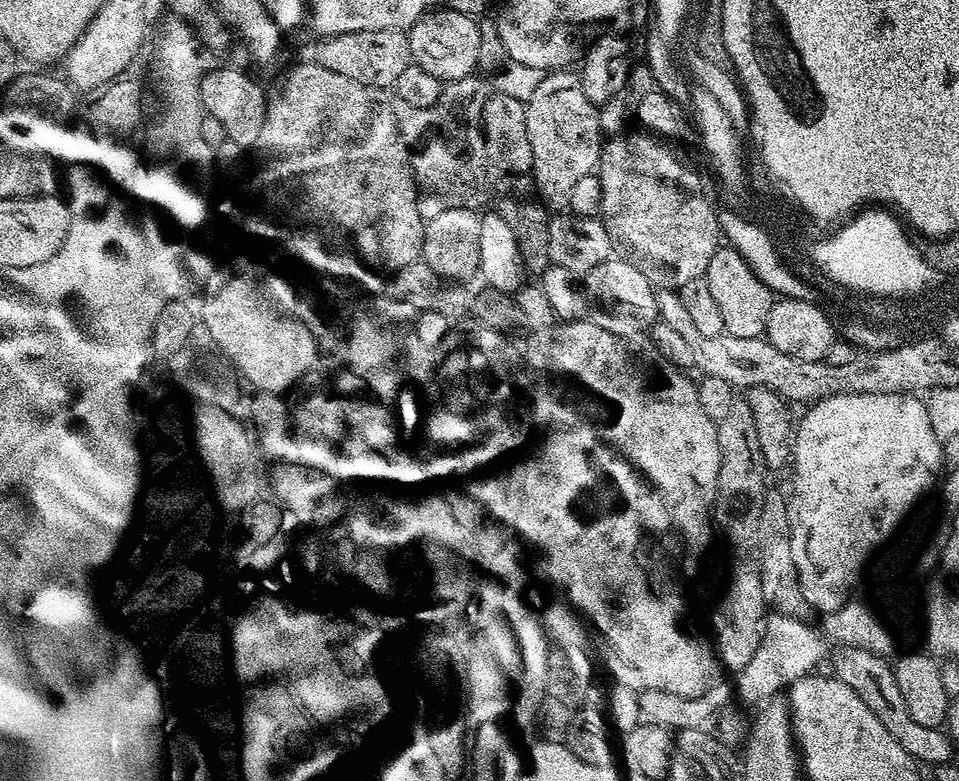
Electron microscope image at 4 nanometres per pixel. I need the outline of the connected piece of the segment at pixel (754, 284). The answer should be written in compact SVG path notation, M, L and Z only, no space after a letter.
M722 246L710 260L704 277L721 308L725 333L738 338L761 337L774 303L774 292L757 277L741 254L732 247Z

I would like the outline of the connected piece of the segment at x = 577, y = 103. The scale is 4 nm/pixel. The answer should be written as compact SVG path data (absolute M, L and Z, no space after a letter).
M552 70L542 76L534 94L530 94L525 116L533 151L530 176L536 179L534 191L546 209L559 214L568 208L570 193L578 181L597 171L602 147L600 108L586 98L575 71Z

